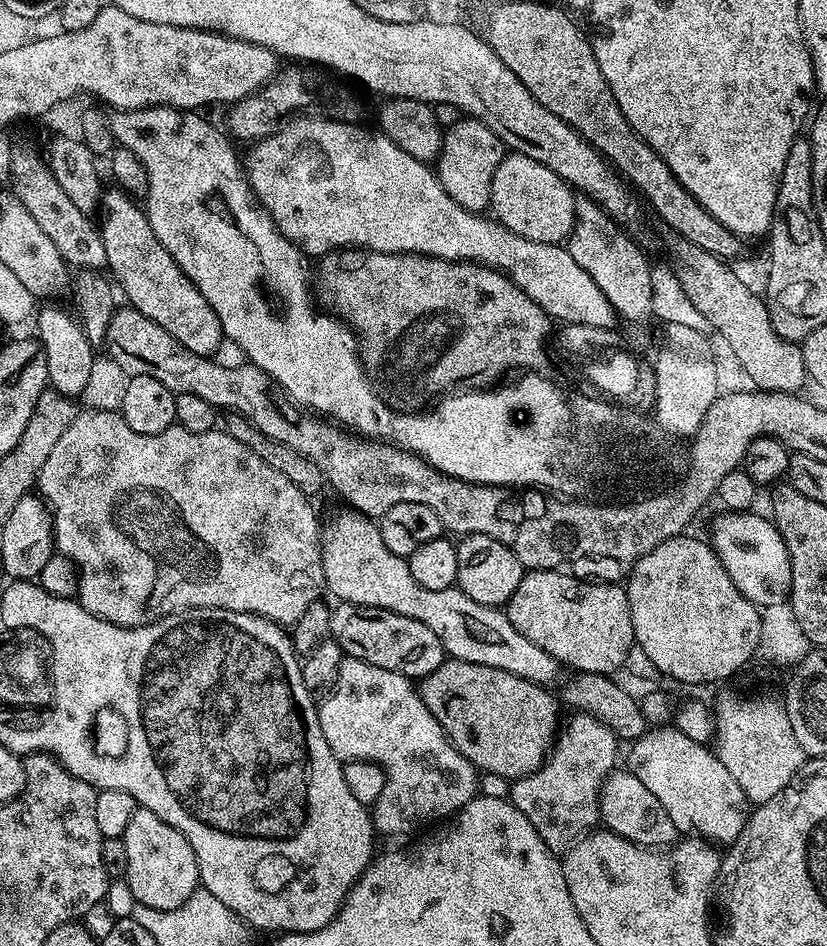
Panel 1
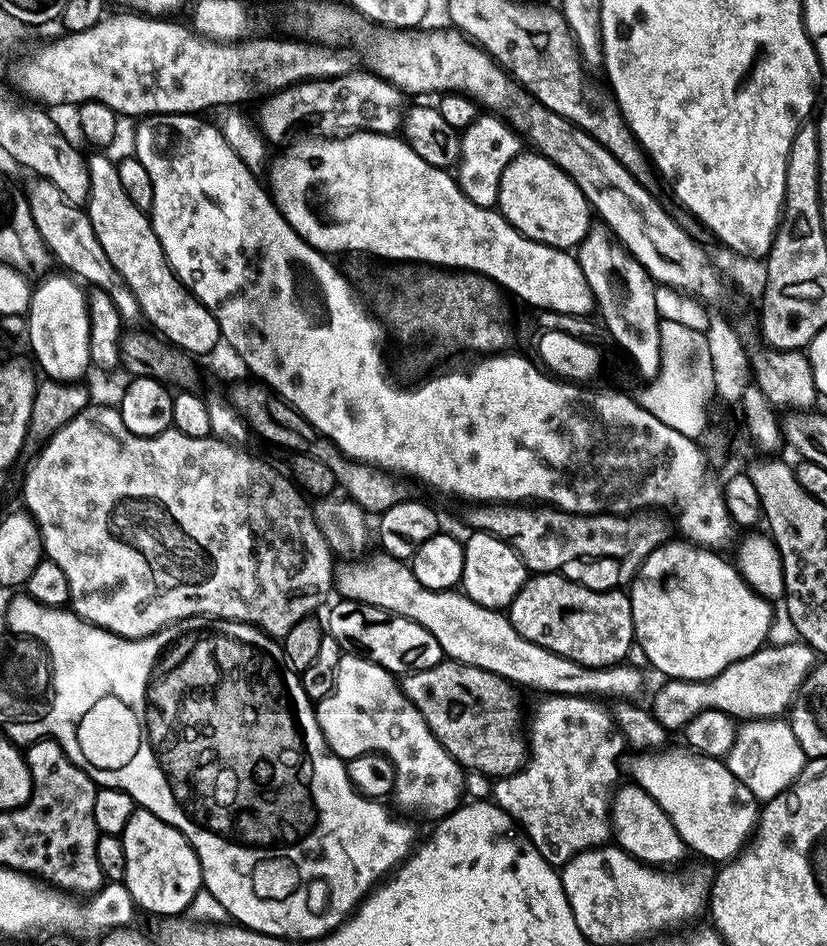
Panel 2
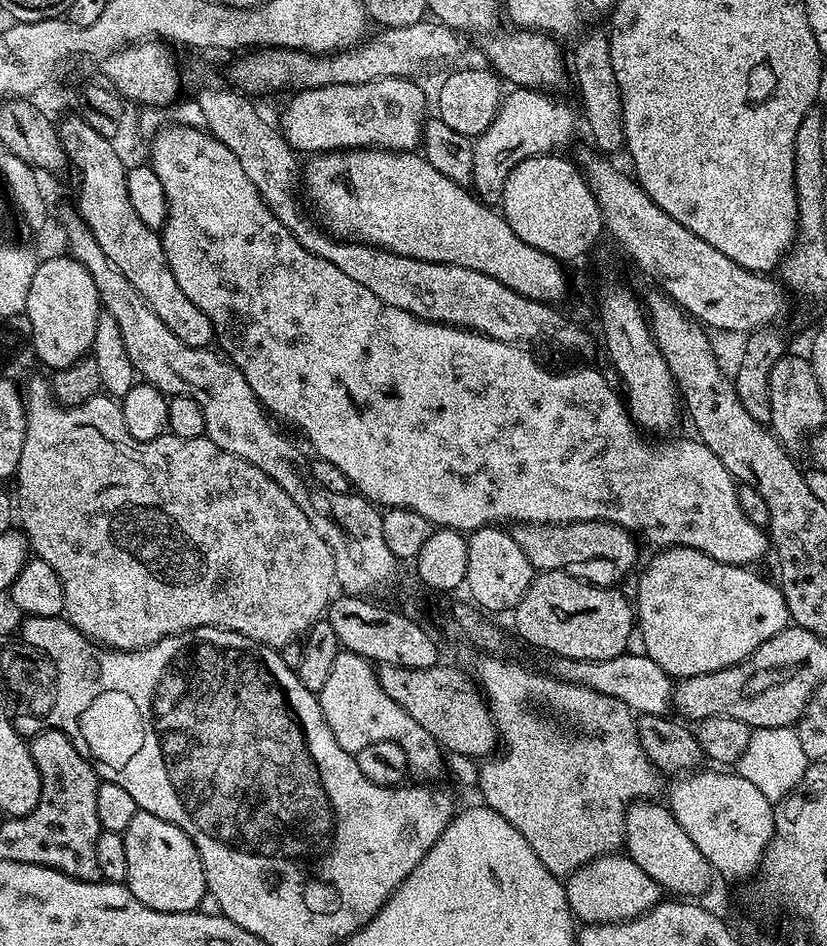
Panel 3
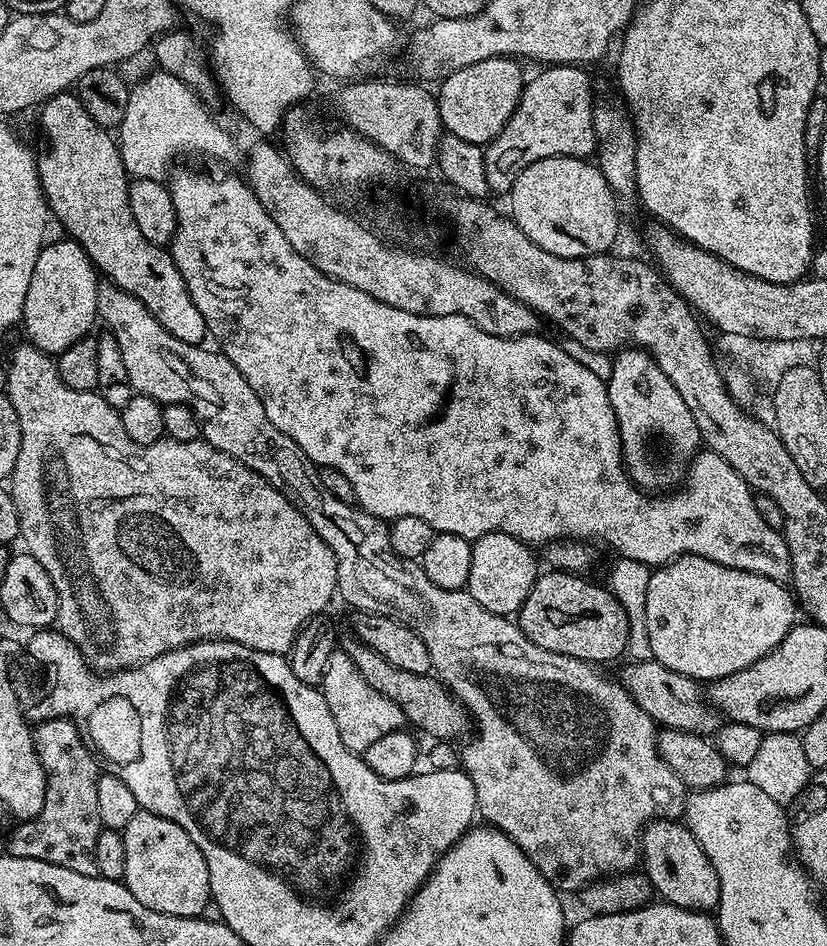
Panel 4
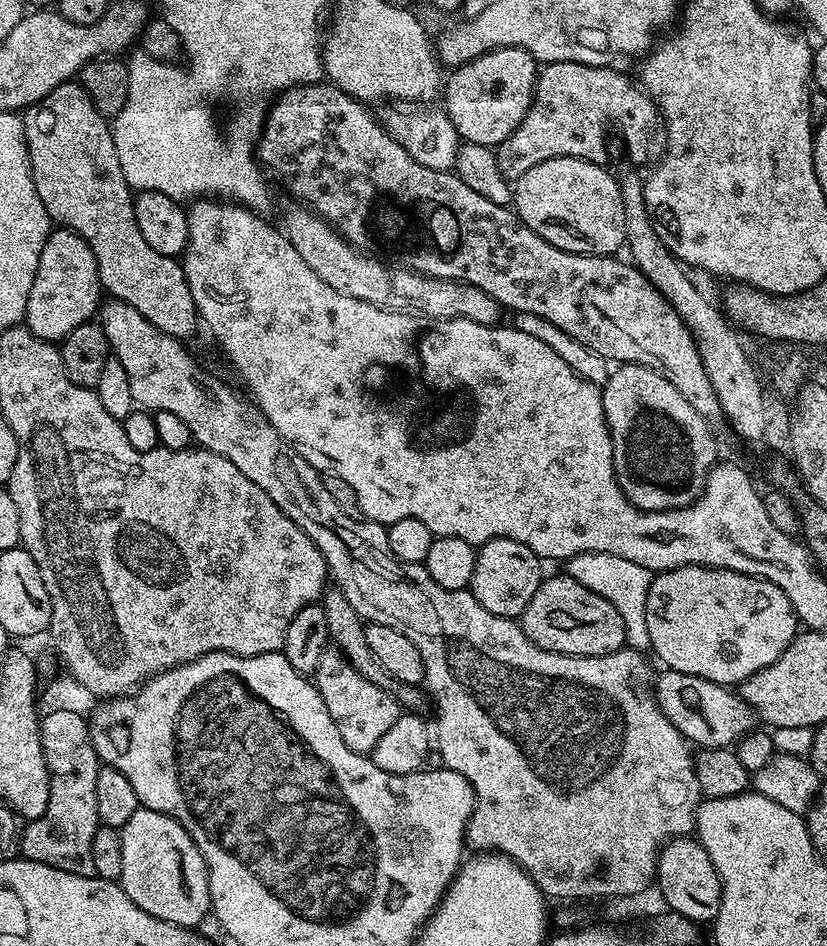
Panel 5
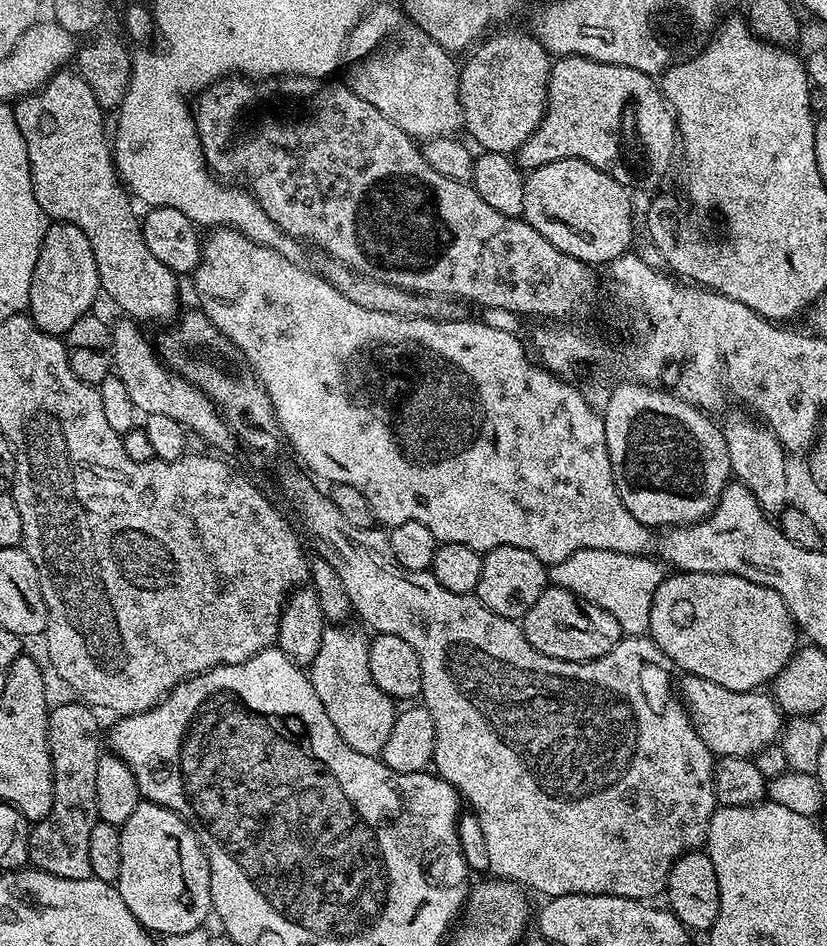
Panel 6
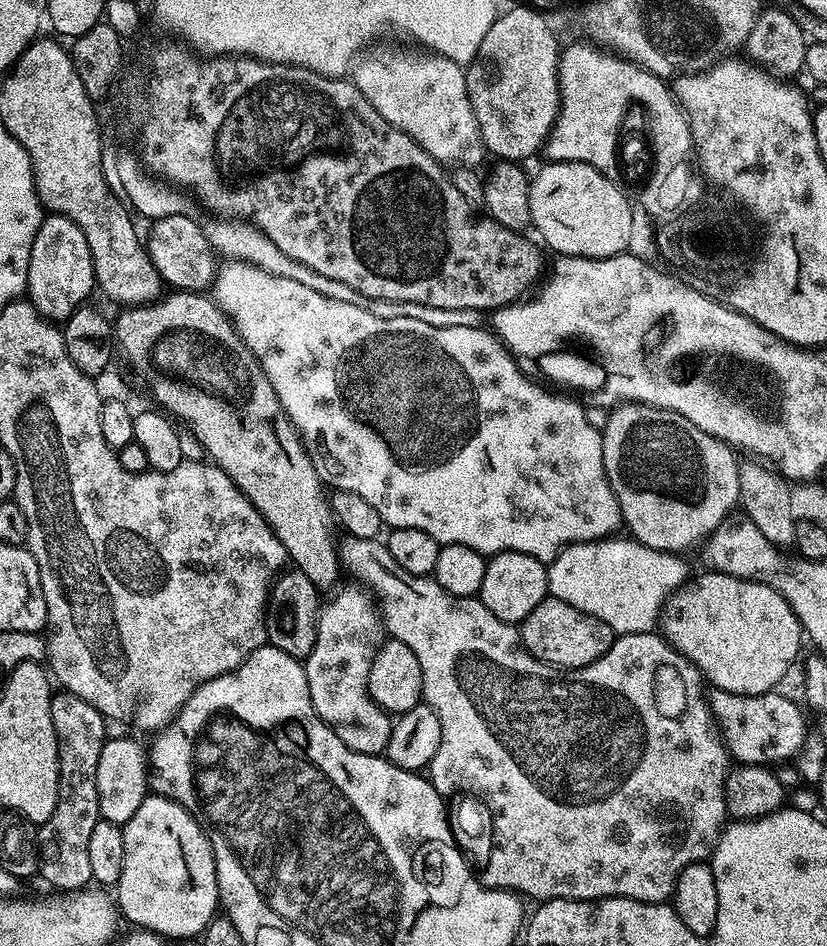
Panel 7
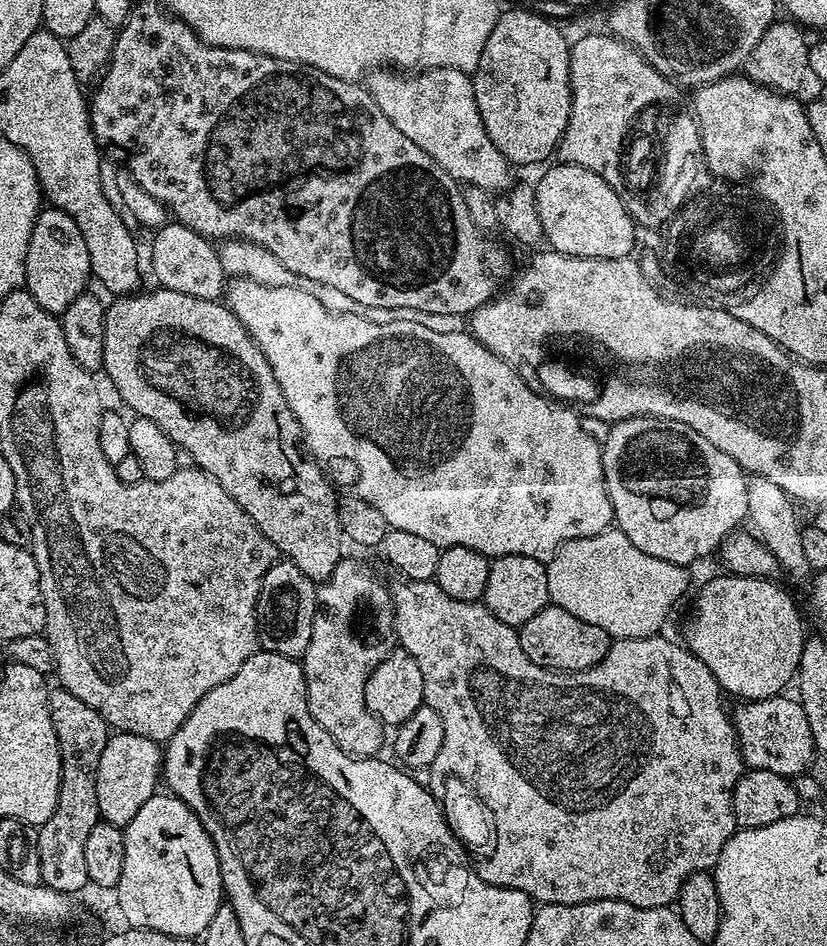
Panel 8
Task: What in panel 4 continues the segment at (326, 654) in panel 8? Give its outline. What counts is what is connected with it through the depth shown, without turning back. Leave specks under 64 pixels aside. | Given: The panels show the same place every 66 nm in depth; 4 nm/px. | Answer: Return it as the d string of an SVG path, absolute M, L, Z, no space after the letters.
M337 650L330 654L330 662L326 662L322 691L326 706L330 706L330 714L334 714L334 726L338 726L338 734L349 752L362 754L377 738L405 727L402 710L398 710L398 706L394 706L390 698L378 694L374 686L366 683L366 678L358 674L358 666L350 662L345 652Z

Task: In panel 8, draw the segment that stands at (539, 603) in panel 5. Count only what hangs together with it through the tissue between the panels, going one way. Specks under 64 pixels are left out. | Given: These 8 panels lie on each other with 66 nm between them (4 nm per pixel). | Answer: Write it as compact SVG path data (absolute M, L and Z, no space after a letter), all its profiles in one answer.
M549 603L548 607L538 610L530 622L518 629L520 645L526 650L526 658L543 668L552 668L555 672L581 672L598 663L606 653L610 637L602 626L592 626L574 618L570 610L562 610L557 604Z

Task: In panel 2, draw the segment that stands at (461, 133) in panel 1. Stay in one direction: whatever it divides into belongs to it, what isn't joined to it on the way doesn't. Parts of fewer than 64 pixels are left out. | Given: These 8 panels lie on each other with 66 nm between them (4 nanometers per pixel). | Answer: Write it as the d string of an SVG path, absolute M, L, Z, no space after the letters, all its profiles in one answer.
M496 114L477 115L475 122L463 129L460 138L458 183L466 198L470 198L470 202L483 208L496 208L502 174L506 166L510 166L510 162L514 162L514 158L519 156L521 151L522 137L512 129L507 120Z

